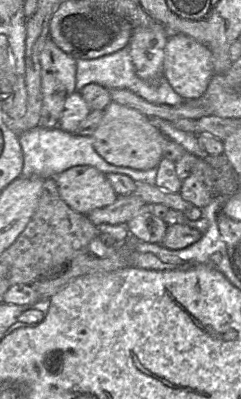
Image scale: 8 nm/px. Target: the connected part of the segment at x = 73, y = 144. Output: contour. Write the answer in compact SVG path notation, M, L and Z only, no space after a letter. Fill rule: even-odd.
M37 127L23 132L19 135L19 141L24 156L24 165L20 177L56 178L57 175L75 166L91 166L104 174L116 173L128 176L135 182L144 182L149 185L155 185L157 176L157 167L150 170L134 170L131 168L118 167L106 162L94 149L91 137L79 136L74 133L66 132L59 127L44 128Z

